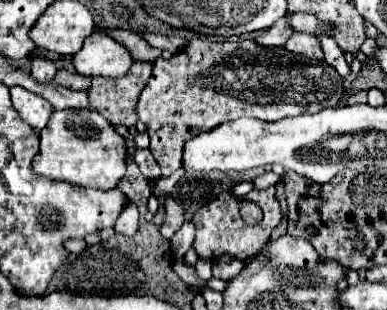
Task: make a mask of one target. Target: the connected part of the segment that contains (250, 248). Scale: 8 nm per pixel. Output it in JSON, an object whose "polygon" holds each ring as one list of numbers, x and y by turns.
{"polygon":[[275,188,259,190,259,206,263,208,263,220,257,226,249,226,249,224,243,222,243,218,239,216,239,200,229,190,225,190,213,202,205,204,199,212,195,212,193,214,193,224,197,228,197,236,195,236,193,246,195,246,195,250,199,254,199,258,213,260,213,258,227,252,227,254,231,254,231,256,235,256,239,260,247,260,253,254,257,254,257,250,271,236,271,230,281,222,281,208,279,208,279,204,275,200]]}

